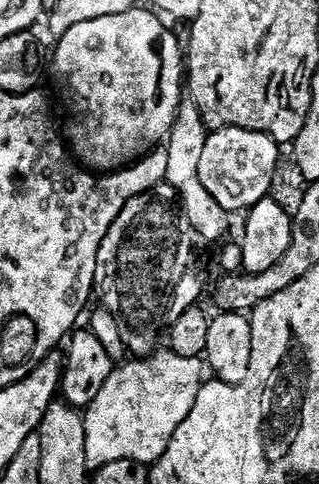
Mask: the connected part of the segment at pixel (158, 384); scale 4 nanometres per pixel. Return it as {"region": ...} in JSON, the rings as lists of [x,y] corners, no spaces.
{"region":[[[169,348],[159,349],[148,358],[126,360],[108,376],[104,388],[94,397],[89,406],[85,407],[87,467],[97,468],[112,460],[136,460],[153,464],[168,448],[176,428],[184,424],[188,412],[192,412],[192,404],[196,404],[196,396],[204,385],[202,378],[203,363],[196,358],[177,354]]]}

